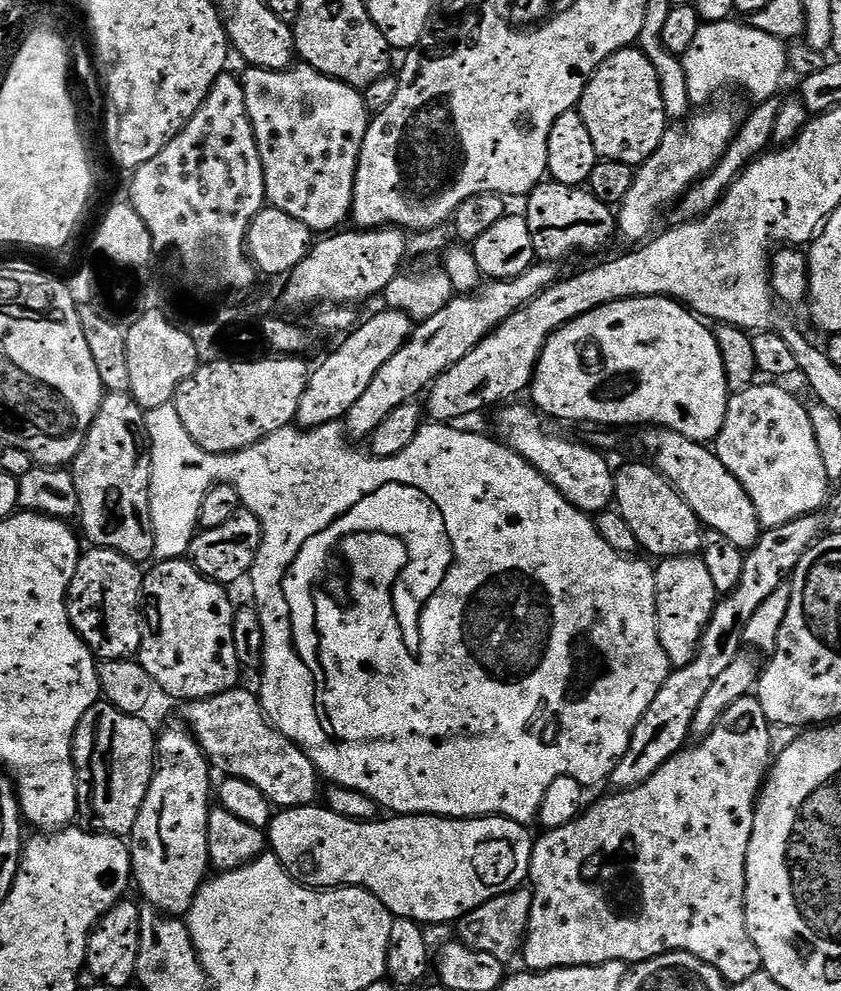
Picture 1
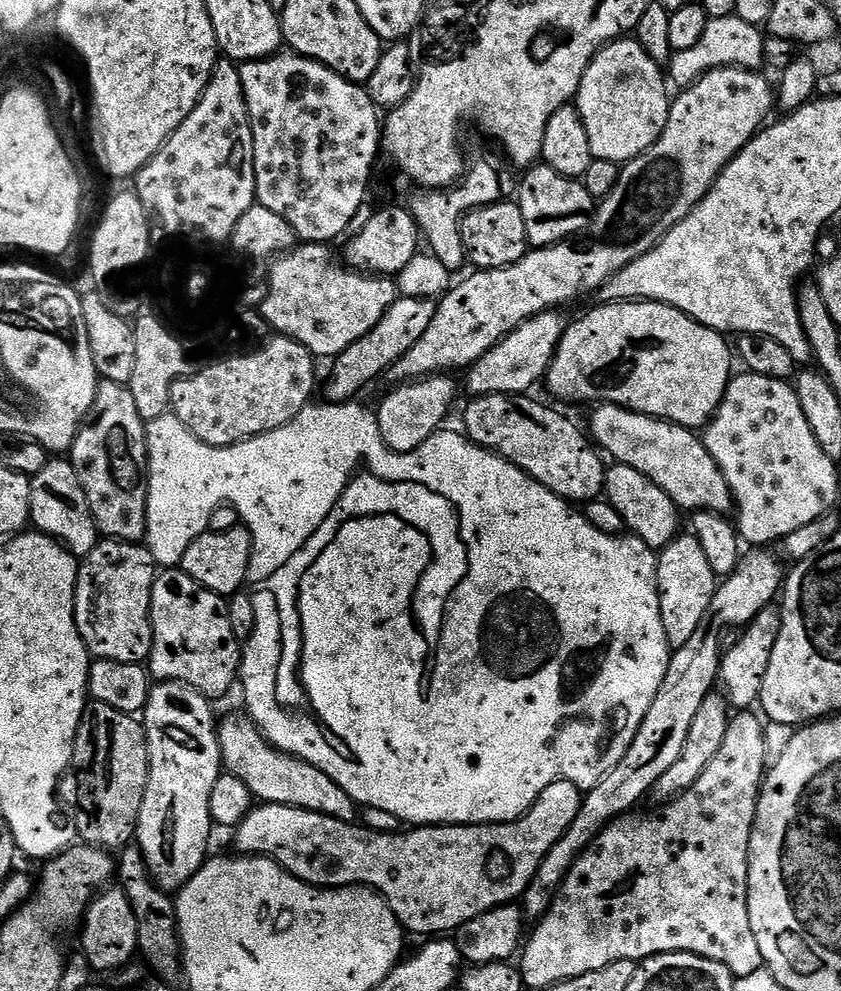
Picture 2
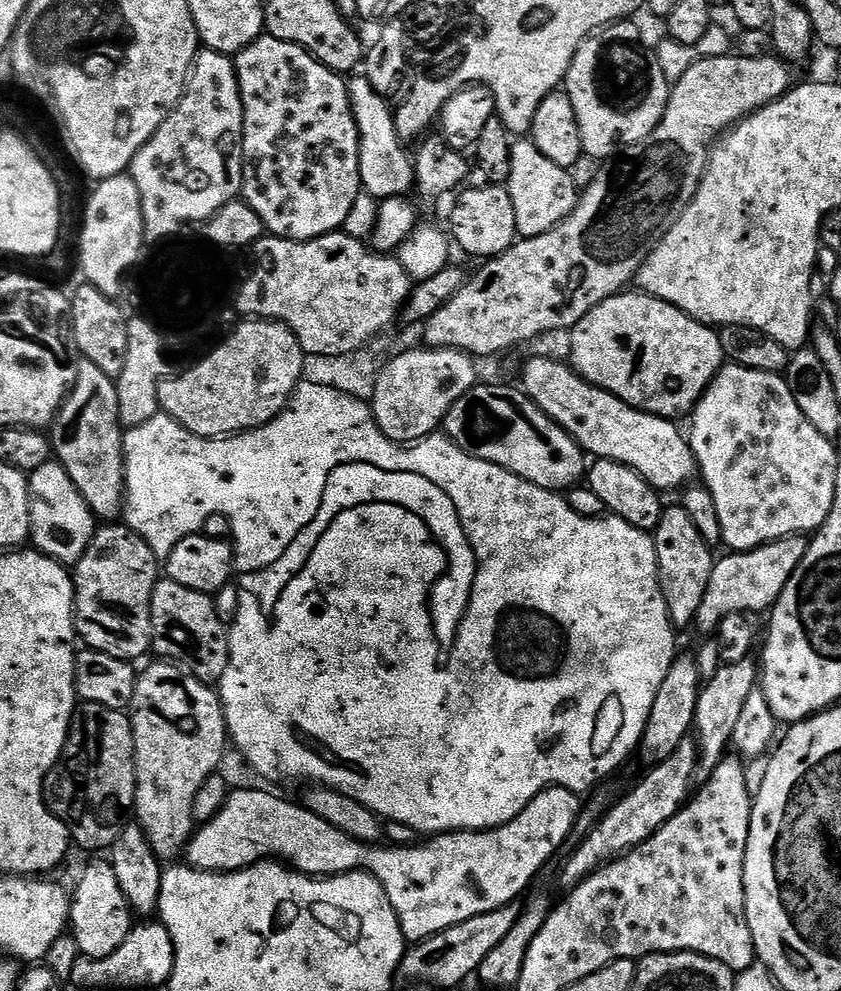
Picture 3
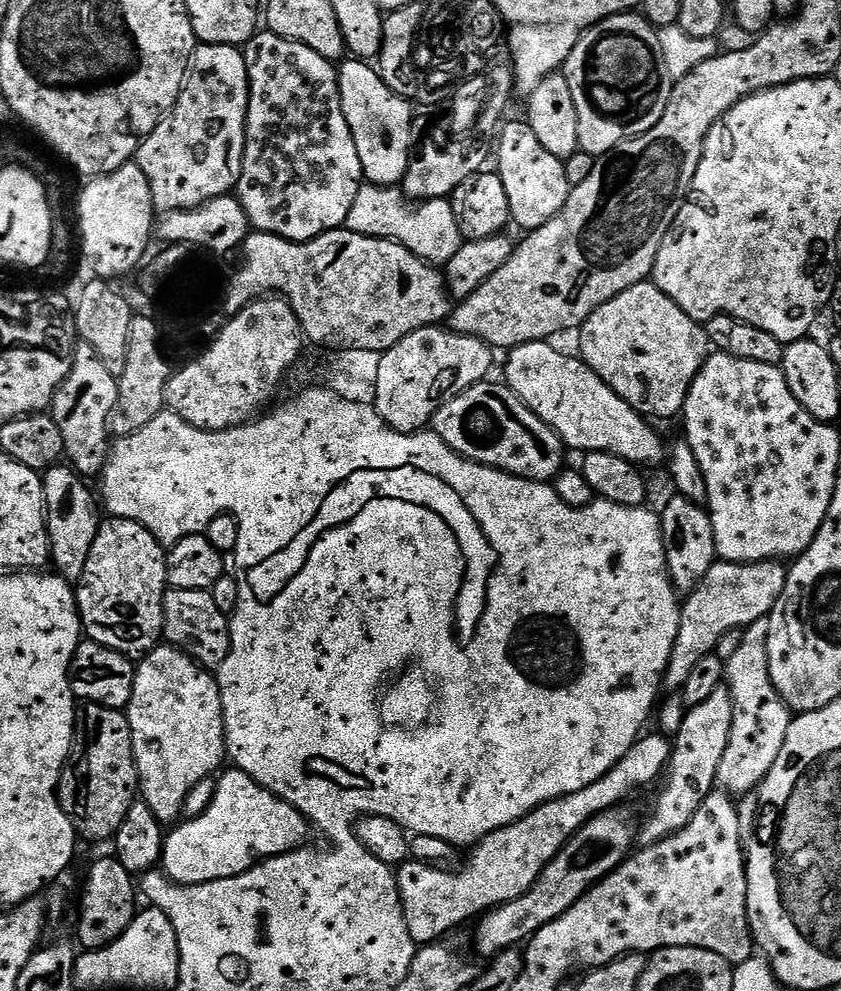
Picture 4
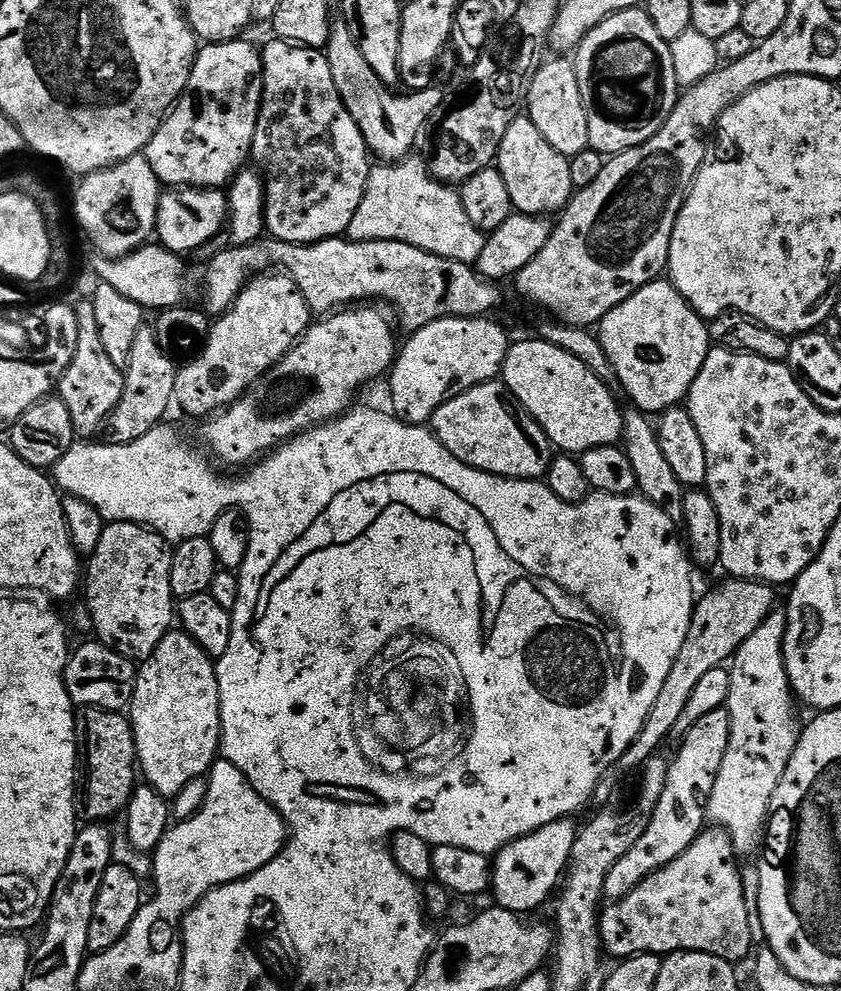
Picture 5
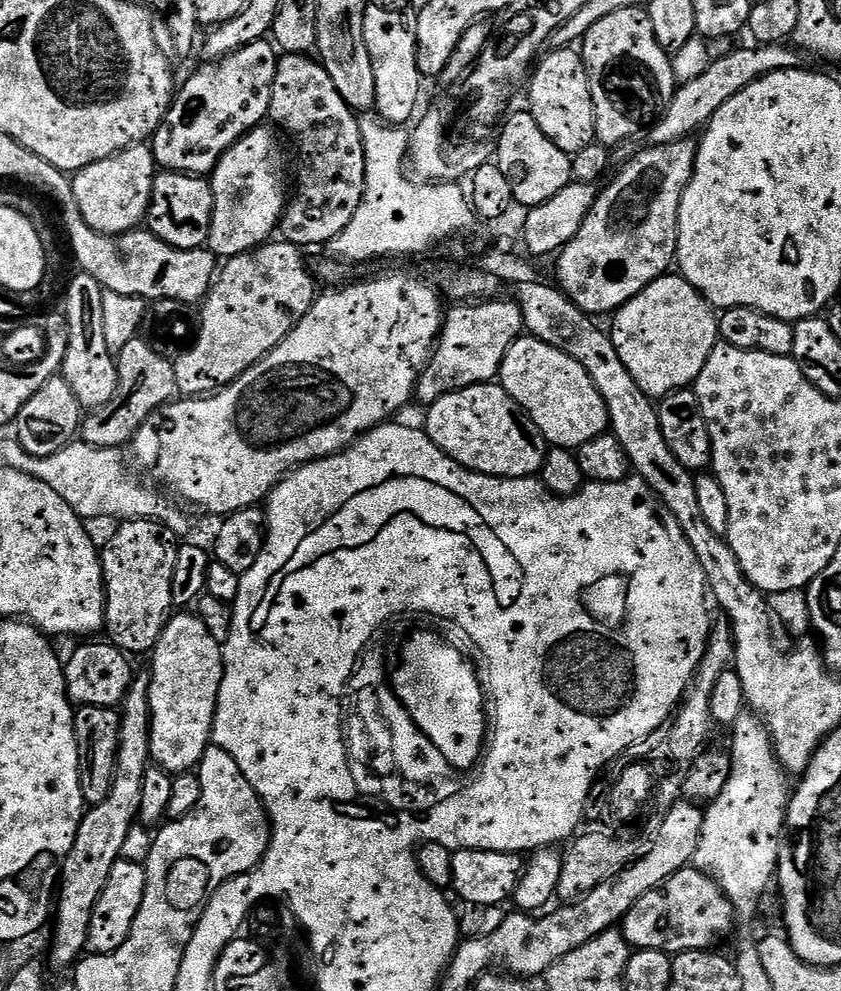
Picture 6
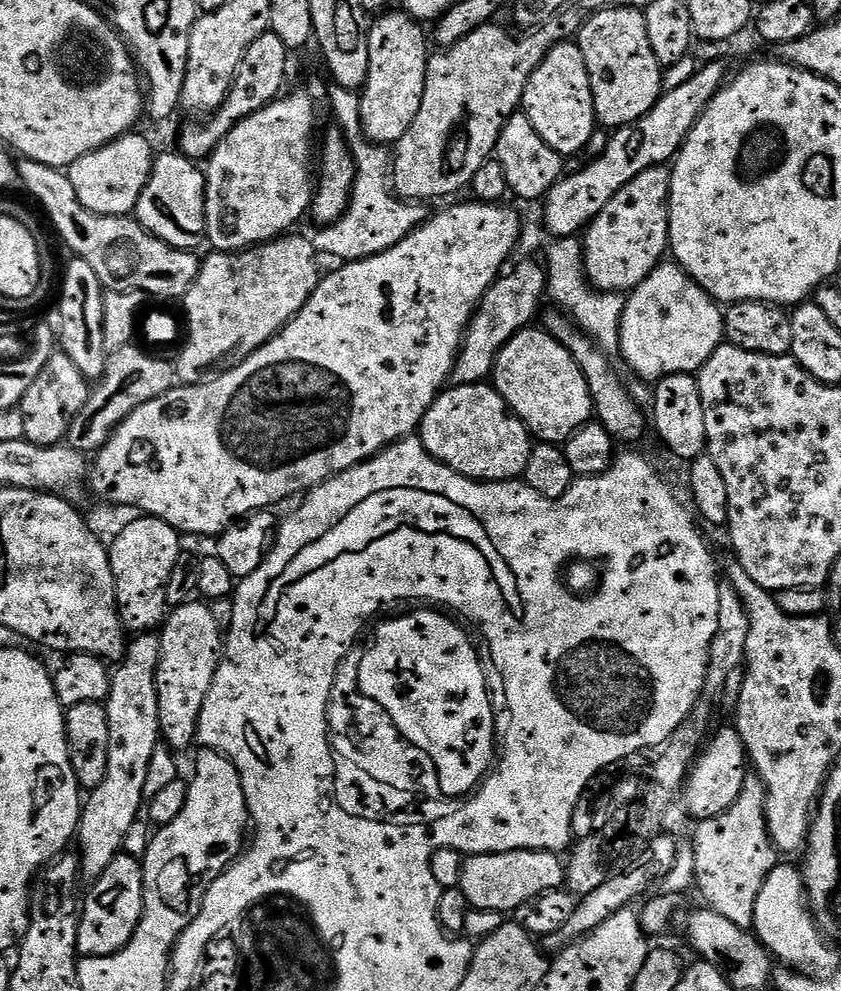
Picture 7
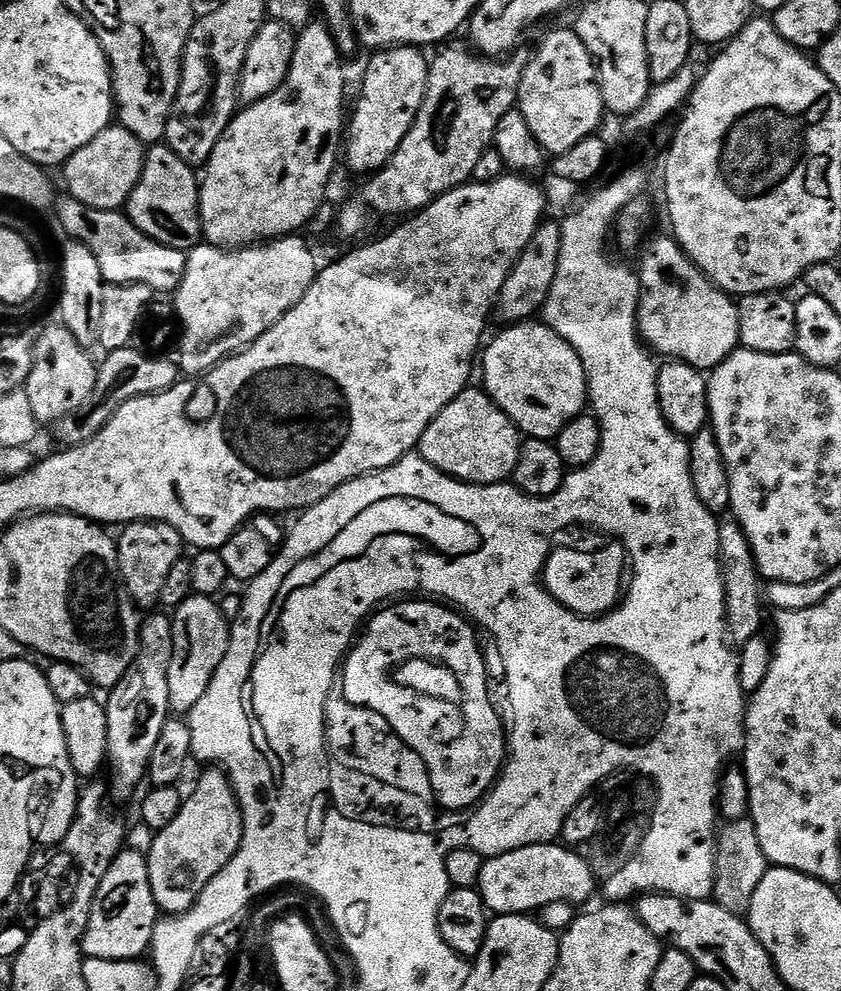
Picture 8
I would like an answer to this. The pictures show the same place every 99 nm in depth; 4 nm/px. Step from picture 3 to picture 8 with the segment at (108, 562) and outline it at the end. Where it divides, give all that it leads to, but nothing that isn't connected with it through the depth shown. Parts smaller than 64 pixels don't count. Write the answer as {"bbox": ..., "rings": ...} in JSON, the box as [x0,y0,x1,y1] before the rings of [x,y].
{"bbox":[118,520,186,605],"rings":[[[137,520],[125,527],[118,536],[120,549],[120,579],[137,605],[156,604],[162,594],[162,586],[166,586],[166,578],[170,570],[174,570],[174,562],[185,555],[186,545],[178,530],[169,524],[161,524],[159,520]]]}

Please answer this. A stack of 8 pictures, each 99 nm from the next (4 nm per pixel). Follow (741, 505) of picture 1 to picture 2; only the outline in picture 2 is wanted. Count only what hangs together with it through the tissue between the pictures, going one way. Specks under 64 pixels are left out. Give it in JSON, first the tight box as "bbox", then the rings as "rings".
{"bbox":[591,404,733,514],"rings":[[[601,404],[591,410],[591,439],[605,453],[608,451],[615,463],[634,466],[634,470],[638,470],[638,474],[646,474],[654,486],[666,490],[677,508],[721,514],[733,511],[730,486],[718,462],[714,462],[703,439],[693,429],[658,420],[655,416],[643,416],[641,412],[630,412],[616,404]]]}

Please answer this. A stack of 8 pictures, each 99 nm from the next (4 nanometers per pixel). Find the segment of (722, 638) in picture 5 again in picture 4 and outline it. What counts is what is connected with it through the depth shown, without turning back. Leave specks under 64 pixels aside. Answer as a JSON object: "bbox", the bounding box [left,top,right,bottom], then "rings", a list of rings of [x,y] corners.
{"bbox":[663,560,788,692],"rings":[[[718,560],[712,564],[706,578],[681,607],[678,638],[664,674],[663,687],[670,692],[681,691],[700,660],[718,650],[722,636],[771,616],[778,598],[782,598],[782,590],[786,590],[787,581],[788,568],[778,560],[763,560],[757,564]]]}

